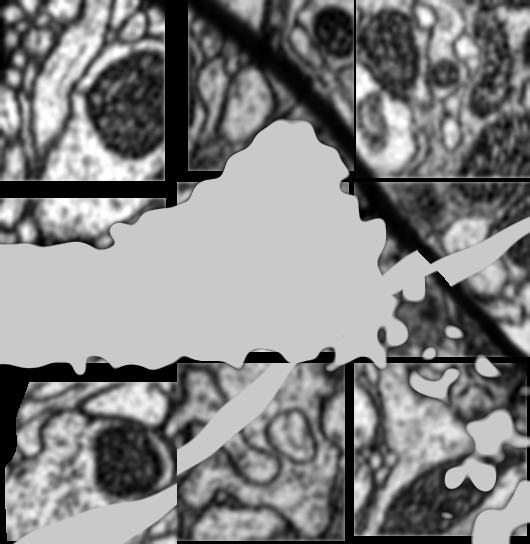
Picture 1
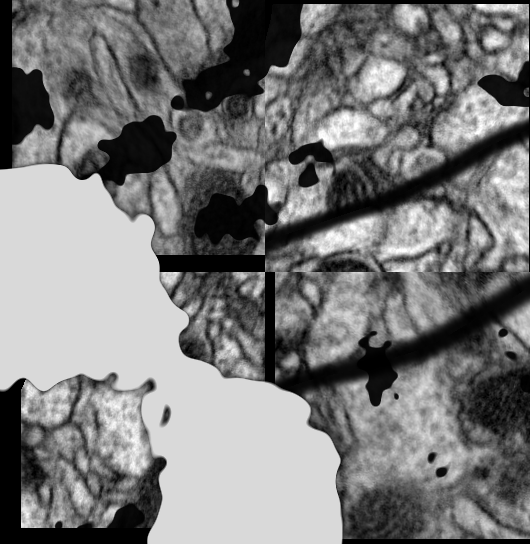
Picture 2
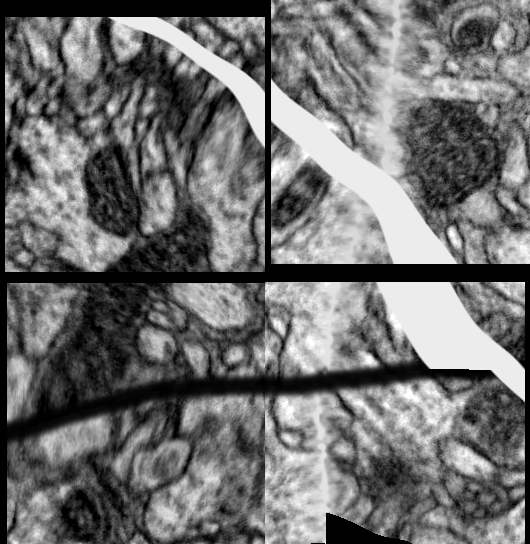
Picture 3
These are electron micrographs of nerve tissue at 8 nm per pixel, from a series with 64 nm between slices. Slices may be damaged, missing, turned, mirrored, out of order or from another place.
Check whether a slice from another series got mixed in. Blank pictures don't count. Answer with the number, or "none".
none

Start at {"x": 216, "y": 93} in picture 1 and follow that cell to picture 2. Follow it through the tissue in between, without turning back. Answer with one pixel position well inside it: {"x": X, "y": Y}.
{"x": 227, "y": 352}

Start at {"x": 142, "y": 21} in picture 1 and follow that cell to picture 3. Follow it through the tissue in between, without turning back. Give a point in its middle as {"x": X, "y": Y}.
{"x": 112, "y": 106}

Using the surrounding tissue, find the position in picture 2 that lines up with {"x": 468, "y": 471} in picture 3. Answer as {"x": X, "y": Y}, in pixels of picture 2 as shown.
{"x": 467, "y": 525}

